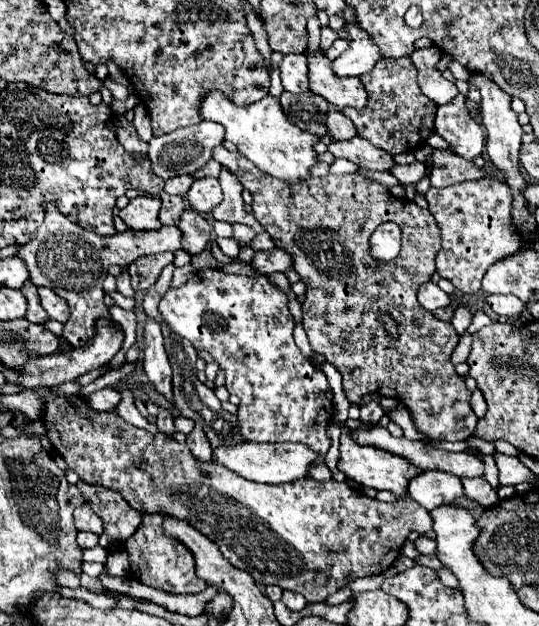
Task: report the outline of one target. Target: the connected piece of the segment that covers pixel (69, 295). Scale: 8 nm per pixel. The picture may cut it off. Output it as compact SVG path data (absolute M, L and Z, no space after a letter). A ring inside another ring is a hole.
M45 203L45 221L37 233L37 237L23 245L17 255L21 255L29 267L29 279L37 287L49 287L57 295L61 295L69 307L71 317L65 323L63 335L73 345L85 345L95 335L95 319L111 317L109 309L103 303L103 277L107 275L109 265L129 265L141 255L153 255L163 251L177 251L183 241L183 233L175 225L163 225L157 231L133 231L117 233L113 237L99 237L91 231L83 231L75 223L71 223L55 203ZM97 269L101 271L101 279L97 279Z

